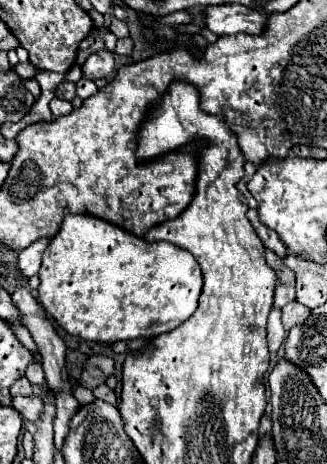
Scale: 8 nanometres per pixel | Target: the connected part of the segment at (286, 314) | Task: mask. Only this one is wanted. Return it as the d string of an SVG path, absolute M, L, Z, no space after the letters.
M299 302L286 304L281 311L283 328L285 328L287 332L289 332L293 326L301 326L301 324L309 318L309 314L311 314L311 310L305 308L305 306L301 306Z

